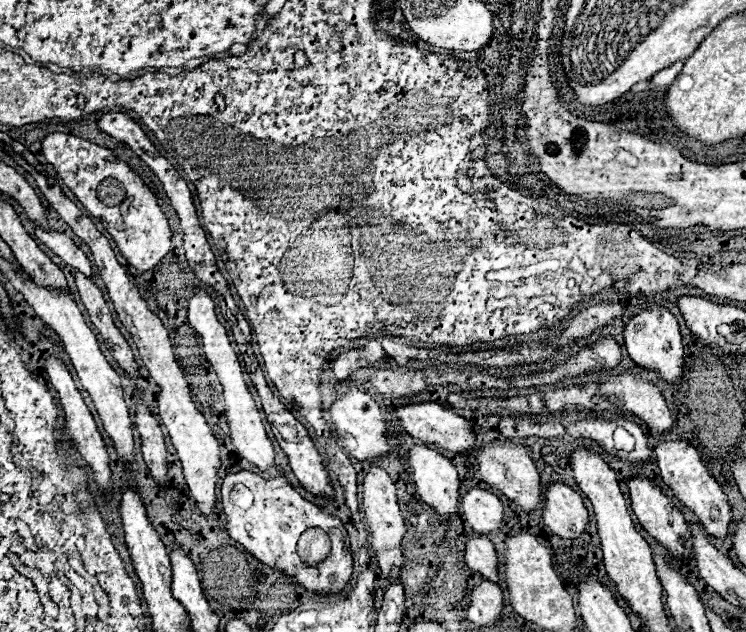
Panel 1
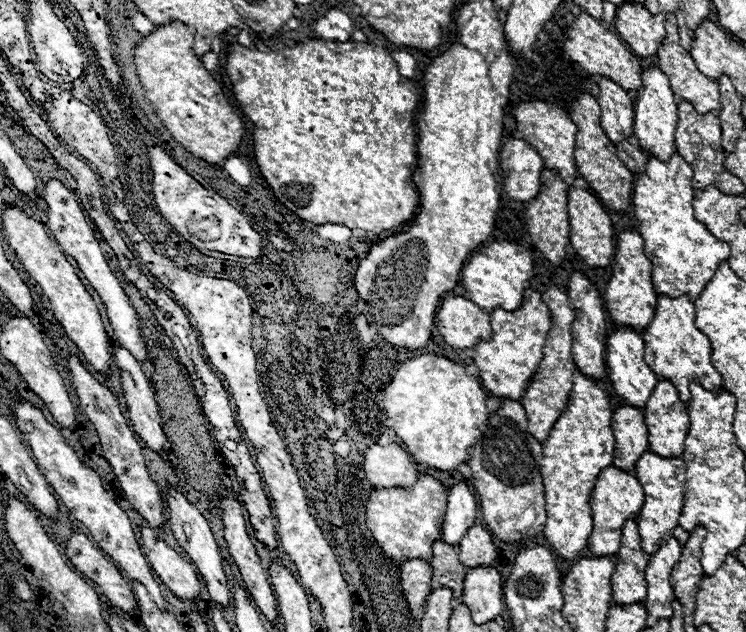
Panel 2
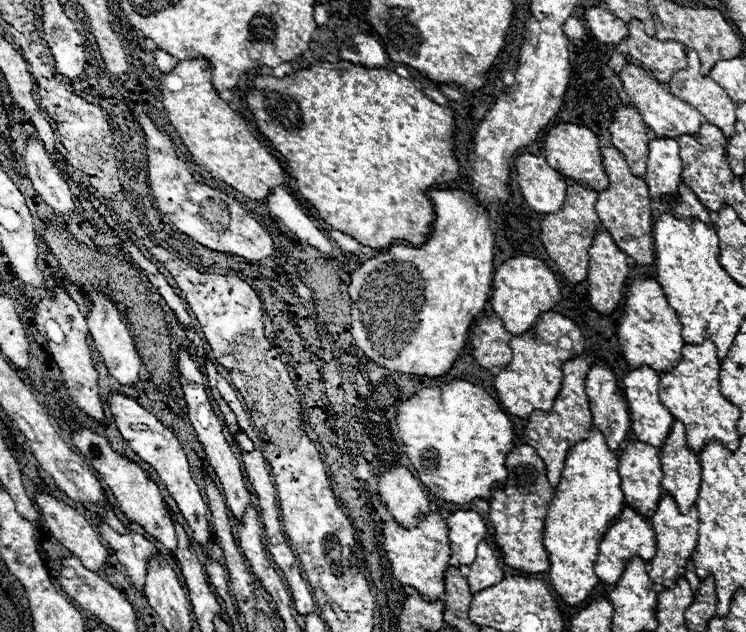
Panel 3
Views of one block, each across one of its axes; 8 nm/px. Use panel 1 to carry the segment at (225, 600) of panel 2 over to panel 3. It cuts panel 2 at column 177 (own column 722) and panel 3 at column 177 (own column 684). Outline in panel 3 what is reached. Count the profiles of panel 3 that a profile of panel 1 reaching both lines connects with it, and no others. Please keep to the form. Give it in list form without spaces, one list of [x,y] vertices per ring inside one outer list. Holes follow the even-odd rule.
[[[112,394],[110,396],[110,412],[114,414],[116,426],[122,434],[124,440],[130,442],[130,448],[134,450],[134,454],[140,456],[140,460],[144,460],[146,464],[152,466],[152,470],[158,474],[158,478],[162,480],[162,484],[166,486],[166,490],[170,492],[170,496],[174,498],[182,518],[188,522],[194,540],[200,546],[208,546],[208,538],[210,538],[210,524],[208,524],[208,506],[200,496],[200,488],[196,486],[192,474],[190,474],[190,464],[188,458],[182,450],[182,446],[178,444],[178,440],[174,438],[174,434],[164,428],[156,416],[152,416],[146,408],[142,408],[136,400],[126,398],[122,394]]]

